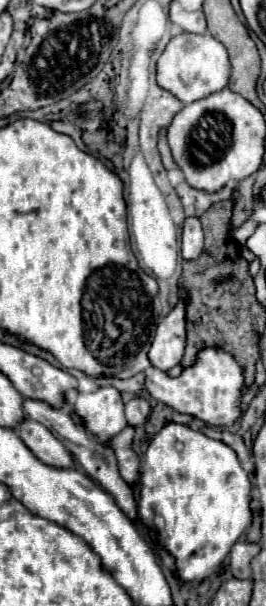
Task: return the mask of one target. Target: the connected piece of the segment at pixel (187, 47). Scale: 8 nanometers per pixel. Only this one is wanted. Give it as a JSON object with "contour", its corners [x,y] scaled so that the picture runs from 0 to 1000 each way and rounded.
{"contour":[[[695,53],[643,63],[620,86],[605,89],[590,102],[590,139],[658,155],[688,172],[718,172],[846,145],[861,135],[861,119],[861,92],[823,66],[808,66],[793,56]]]}

